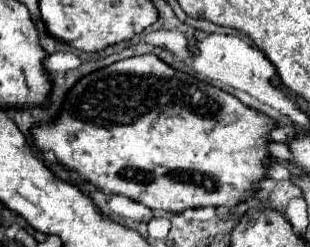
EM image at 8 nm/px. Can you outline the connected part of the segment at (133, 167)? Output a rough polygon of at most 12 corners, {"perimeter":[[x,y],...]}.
{"perimeter":[[155,55],[83,77],[41,151],[149,209],[233,207],[277,123]]}

